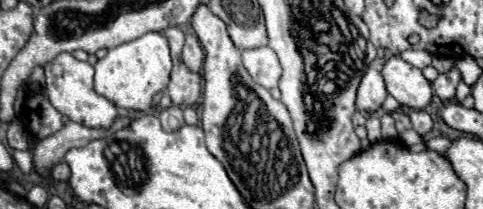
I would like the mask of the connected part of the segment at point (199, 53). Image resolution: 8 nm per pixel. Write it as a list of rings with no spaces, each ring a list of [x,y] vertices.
[[[192,37],[194,41],[194,47],[186,47],[182,49],[182,59],[184,59],[184,65],[190,69],[190,71],[202,71],[202,65],[204,65],[204,51],[200,47],[200,43],[196,41],[196,37]]]

